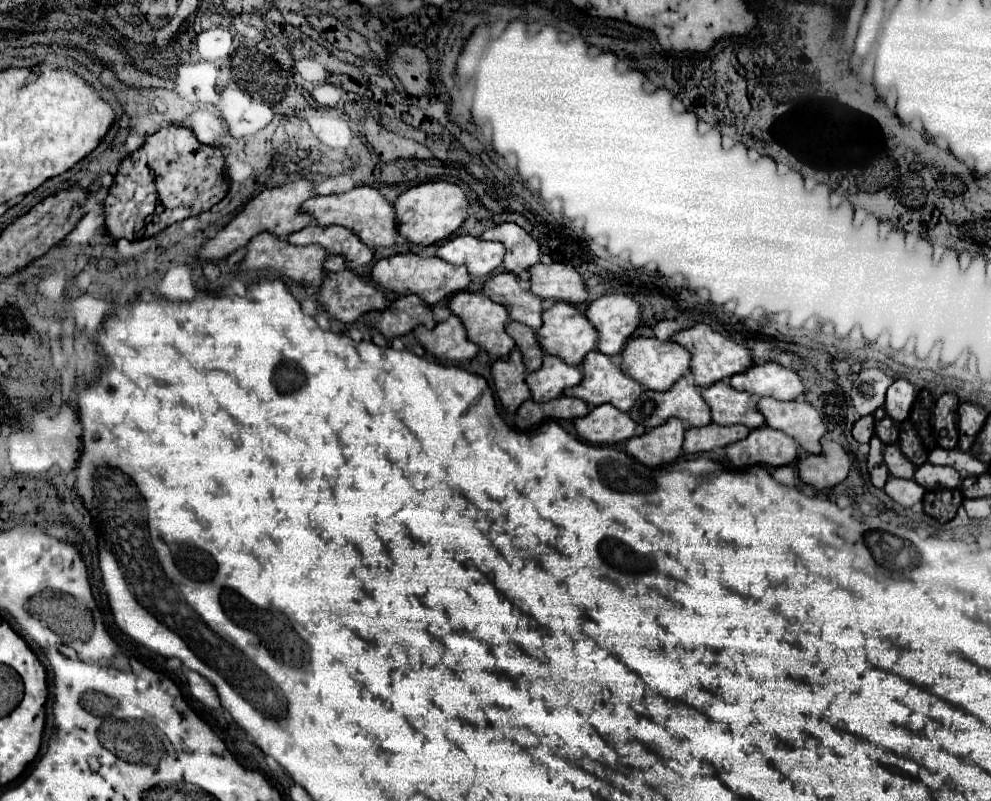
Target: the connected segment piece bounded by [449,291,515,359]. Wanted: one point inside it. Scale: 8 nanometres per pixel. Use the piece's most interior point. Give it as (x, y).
(484, 320)

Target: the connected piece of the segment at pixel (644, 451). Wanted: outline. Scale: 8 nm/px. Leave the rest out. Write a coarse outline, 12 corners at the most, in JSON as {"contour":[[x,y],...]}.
{"contour":[[679,419],[625,443],[649,467],[681,455],[685,425]]}

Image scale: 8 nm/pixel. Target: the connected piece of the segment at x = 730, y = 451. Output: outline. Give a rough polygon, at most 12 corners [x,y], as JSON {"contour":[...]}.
{"contour":[[759,427],[727,445],[735,467],[781,467],[797,457],[797,443]]}

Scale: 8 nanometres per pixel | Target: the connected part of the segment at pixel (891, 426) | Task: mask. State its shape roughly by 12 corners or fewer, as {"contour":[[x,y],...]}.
{"contour":[[883,409],[873,413],[875,435],[885,445],[897,443],[895,423]]}

